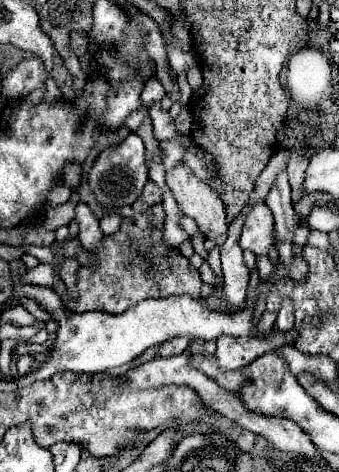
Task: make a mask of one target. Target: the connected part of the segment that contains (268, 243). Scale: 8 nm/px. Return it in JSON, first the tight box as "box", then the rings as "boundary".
{"box":[240,201,274,255],"boundary":[[[264,201],[254,203],[250,215],[246,217],[240,247],[252,251],[254,255],[268,255],[274,247],[274,219]]]}

